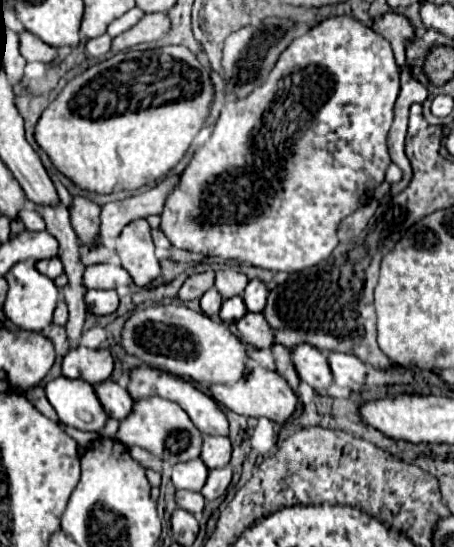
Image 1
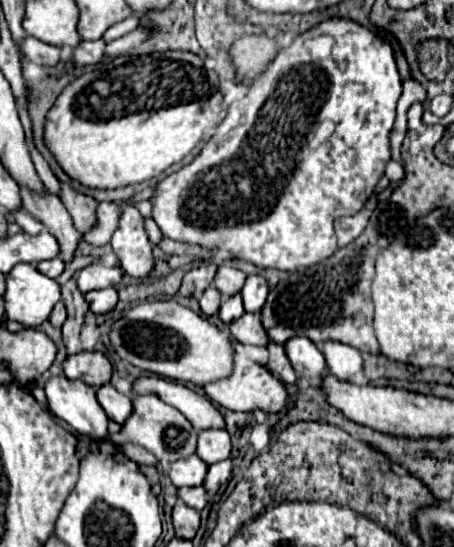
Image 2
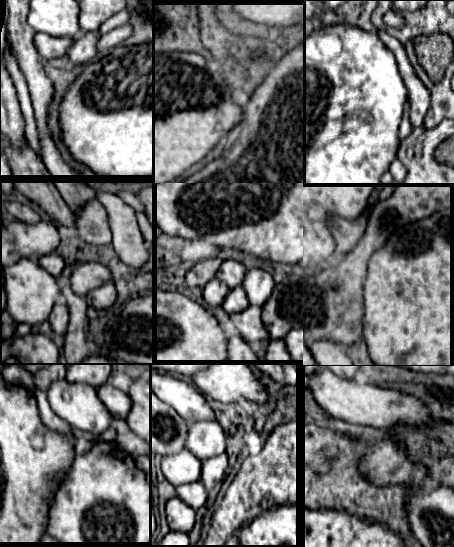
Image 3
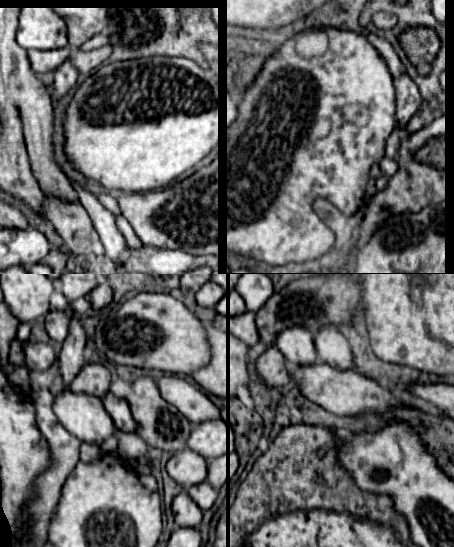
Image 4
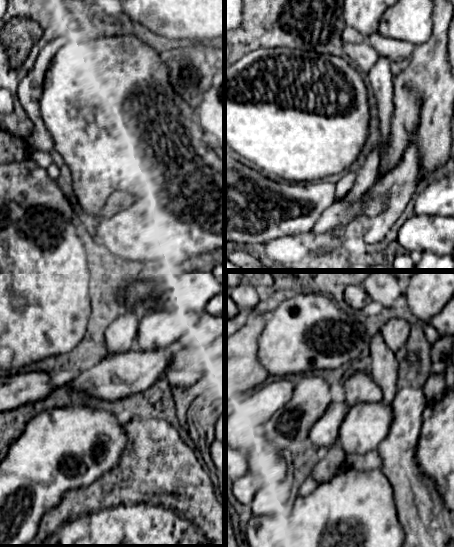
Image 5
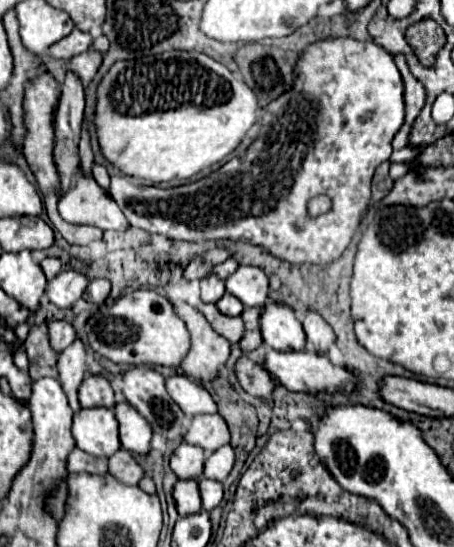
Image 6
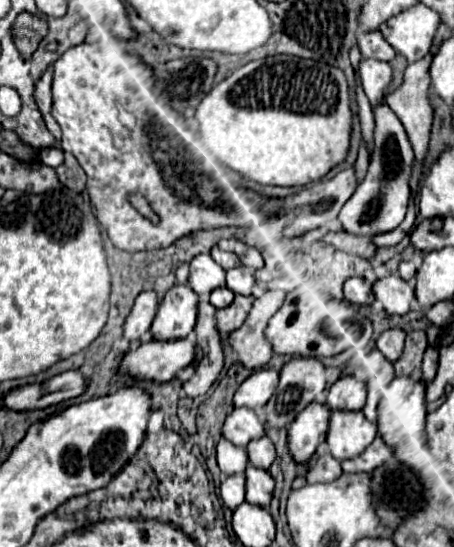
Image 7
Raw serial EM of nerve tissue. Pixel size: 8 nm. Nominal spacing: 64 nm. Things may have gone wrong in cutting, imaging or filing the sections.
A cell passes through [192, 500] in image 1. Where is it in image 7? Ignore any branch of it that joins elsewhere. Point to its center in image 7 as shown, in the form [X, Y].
[232, 489]

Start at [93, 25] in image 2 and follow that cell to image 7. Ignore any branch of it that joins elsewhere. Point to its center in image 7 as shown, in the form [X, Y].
[379, 7]

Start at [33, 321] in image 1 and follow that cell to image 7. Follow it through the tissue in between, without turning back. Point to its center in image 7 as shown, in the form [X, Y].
[442, 271]

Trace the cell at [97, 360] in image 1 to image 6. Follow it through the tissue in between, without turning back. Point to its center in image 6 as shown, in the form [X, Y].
[97, 392]

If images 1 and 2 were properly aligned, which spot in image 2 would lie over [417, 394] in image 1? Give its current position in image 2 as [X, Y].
[417, 392]

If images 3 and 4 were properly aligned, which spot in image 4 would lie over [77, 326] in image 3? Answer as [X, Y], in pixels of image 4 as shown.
[75, 328]

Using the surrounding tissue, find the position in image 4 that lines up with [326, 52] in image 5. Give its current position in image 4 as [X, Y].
[119, 62]

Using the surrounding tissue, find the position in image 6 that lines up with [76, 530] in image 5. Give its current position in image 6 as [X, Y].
[369, 538]

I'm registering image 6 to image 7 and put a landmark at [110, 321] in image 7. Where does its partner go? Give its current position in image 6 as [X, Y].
[343, 326]

